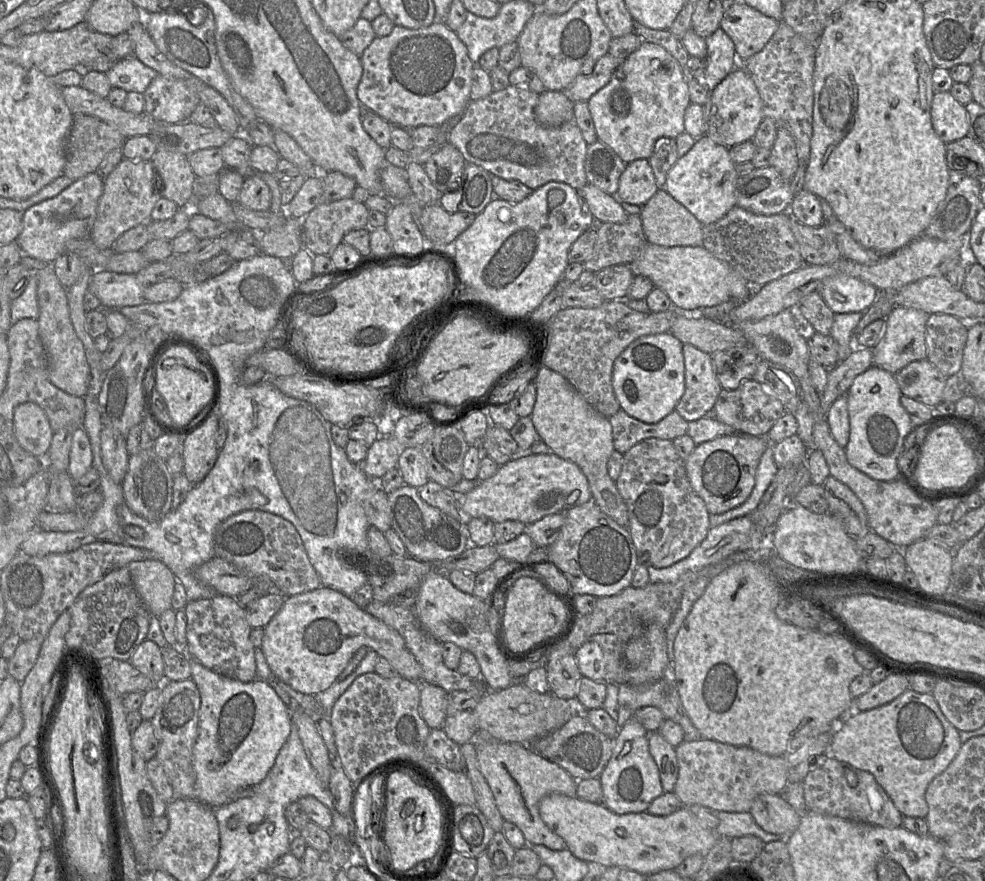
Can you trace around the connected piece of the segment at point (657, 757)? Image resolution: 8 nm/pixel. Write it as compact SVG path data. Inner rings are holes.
M658 732L648 733L649 751L653 756L660 774L664 792L673 792L679 774L676 748Z

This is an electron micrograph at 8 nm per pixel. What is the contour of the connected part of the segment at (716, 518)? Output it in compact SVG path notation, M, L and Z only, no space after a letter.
M769 443L756 470L756 482L748 499L741 505L722 514L710 514L710 528L719 526L732 519L751 514L760 503L765 491L774 479L778 468L774 461L773 444Z

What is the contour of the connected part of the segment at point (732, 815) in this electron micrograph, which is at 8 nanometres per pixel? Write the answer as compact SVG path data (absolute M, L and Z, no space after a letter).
M718 812L719 824L715 829L718 837L736 838L754 835L764 843L780 840L781 835L764 831L754 820L750 812Z

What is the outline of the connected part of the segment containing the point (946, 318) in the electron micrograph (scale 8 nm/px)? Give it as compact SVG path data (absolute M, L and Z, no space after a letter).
M930 314L926 323L927 359L949 377L962 367L968 323L953 315Z

